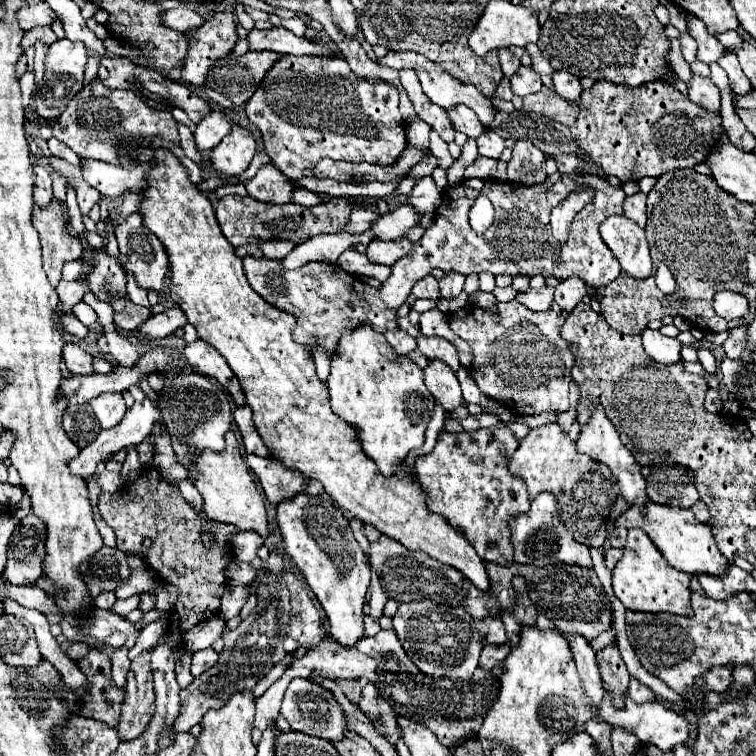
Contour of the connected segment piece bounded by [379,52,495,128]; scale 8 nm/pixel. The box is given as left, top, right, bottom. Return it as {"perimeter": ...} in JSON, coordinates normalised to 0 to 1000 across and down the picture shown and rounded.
{"perimeter":[[[515,69],[509,77],[501,77],[501,85],[515,87],[515,90],[525,90],[525,93],[530,93],[530,90],[546,90],[546,93],[552,95],[552,101],[554,101],[554,108],[557,108],[557,114],[560,114],[560,122],[565,122],[565,127],[567,127],[578,140],[594,146],[594,140],[615,138],[615,140],[620,140],[623,146],[628,146],[628,151],[634,153],[634,159],[636,159],[636,164],[639,164],[642,169],[649,169],[649,167],[652,167],[652,156],[655,156],[655,143],[652,143],[652,138],[649,138],[626,111],[610,111],[610,108],[604,108],[599,101],[589,98],[589,93],[583,93],[581,85],[565,79],[562,74],[557,74],[557,71],[552,71],[552,69]]]}

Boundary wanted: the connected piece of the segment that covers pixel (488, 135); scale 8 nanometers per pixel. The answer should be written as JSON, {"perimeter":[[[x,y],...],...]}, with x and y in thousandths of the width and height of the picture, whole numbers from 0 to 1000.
{"perimeter":[[[644,172],[636,183],[631,183],[631,193],[634,193],[634,204],[660,212],[660,206],[668,196],[668,185],[660,177],[655,177],[652,172]]]}

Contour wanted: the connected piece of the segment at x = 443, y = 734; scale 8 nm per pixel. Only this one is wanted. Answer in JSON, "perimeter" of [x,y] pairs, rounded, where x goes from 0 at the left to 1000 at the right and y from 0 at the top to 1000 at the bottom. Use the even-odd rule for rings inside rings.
{"perimeter":[[[504,833],[493,844],[478,844],[472,854],[462,854],[462,857],[451,854],[448,849],[440,849],[440,844],[433,841],[417,860],[409,860],[403,868],[390,870],[388,878],[377,886],[377,892],[369,899],[364,899],[348,921],[337,926],[340,931],[340,958],[335,963],[337,984],[343,981],[345,971],[369,947],[372,923],[382,902],[388,897],[411,897],[411,894],[425,894],[443,902],[483,894],[488,902],[499,907],[501,918],[517,931],[522,944],[562,958],[581,976],[581,981],[594,989],[604,987],[607,981],[615,981],[618,976],[631,976],[631,966],[636,963],[636,950],[642,950],[642,942],[649,939],[660,918],[657,894],[636,881],[628,886],[628,892],[620,899],[573,897],[560,892],[557,886],[552,886],[546,873],[536,865],[520,833]]]}

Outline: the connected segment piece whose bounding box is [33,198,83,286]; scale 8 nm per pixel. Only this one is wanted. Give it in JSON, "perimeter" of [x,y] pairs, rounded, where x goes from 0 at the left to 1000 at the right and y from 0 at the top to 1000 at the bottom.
{"perimeter":[[[67,262],[62,275],[44,272],[44,299],[57,325],[57,357],[70,378],[75,378],[81,368],[83,349],[110,339],[107,320],[89,307],[91,291],[89,270],[75,262]]]}

